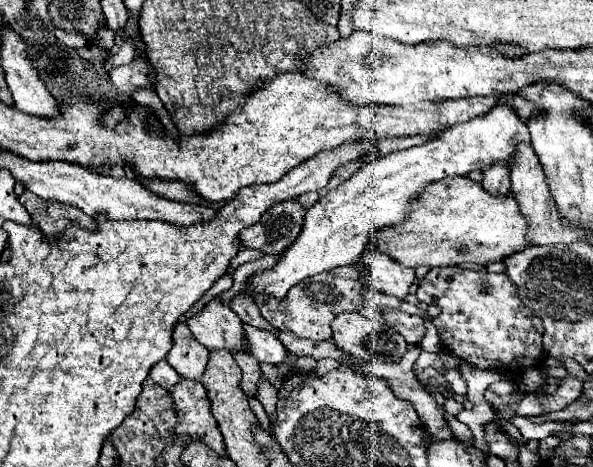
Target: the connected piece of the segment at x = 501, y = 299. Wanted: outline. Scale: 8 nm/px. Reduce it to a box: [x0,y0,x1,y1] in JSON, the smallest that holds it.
[416,266,542,370]

